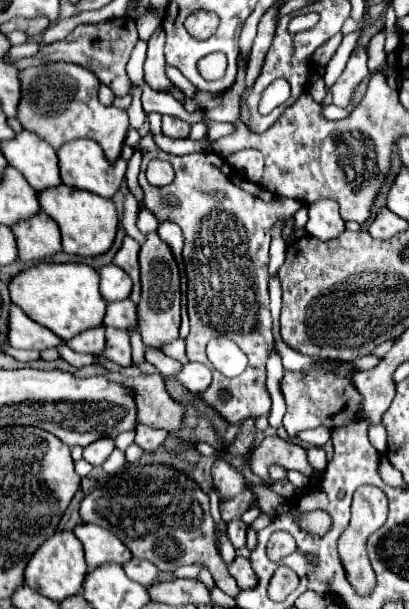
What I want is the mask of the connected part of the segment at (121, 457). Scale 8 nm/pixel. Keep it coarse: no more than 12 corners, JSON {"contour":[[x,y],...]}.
{"contour":[[121,449],[109,455],[103,463],[103,471],[119,471],[125,465],[125,453]]}

